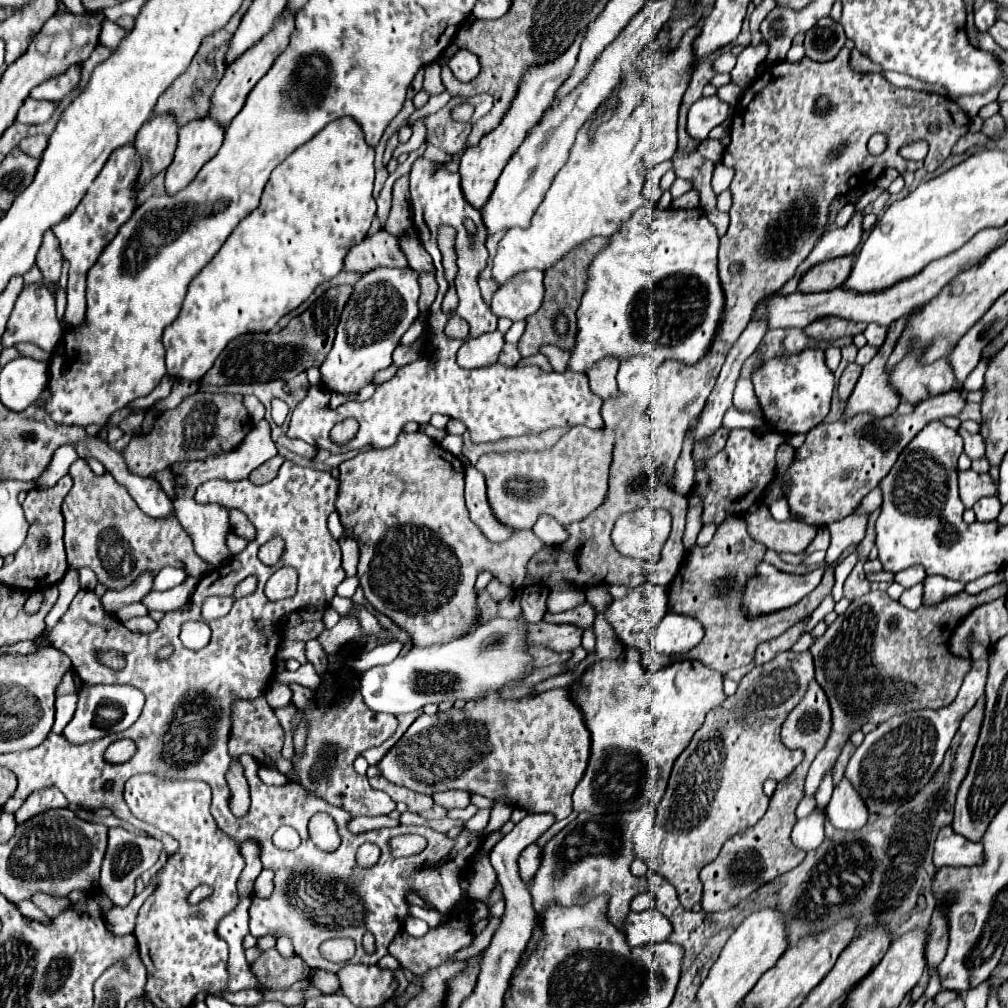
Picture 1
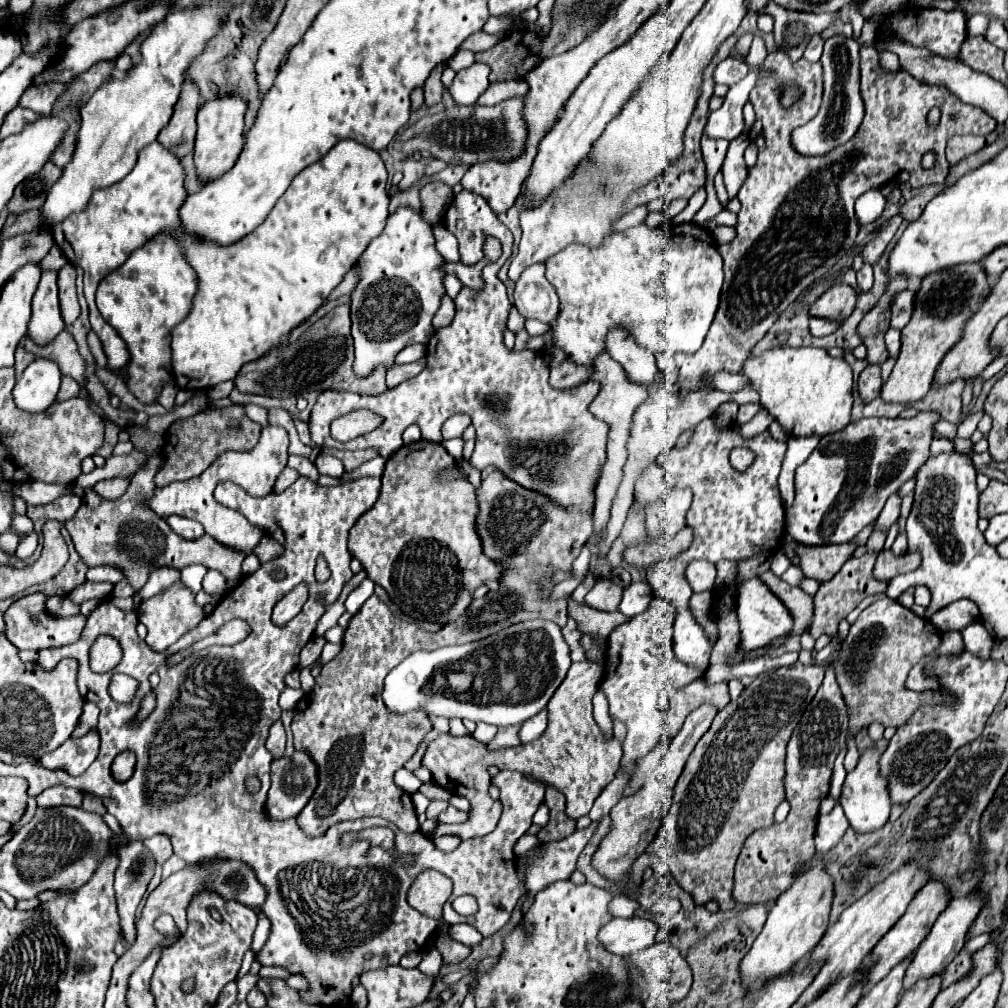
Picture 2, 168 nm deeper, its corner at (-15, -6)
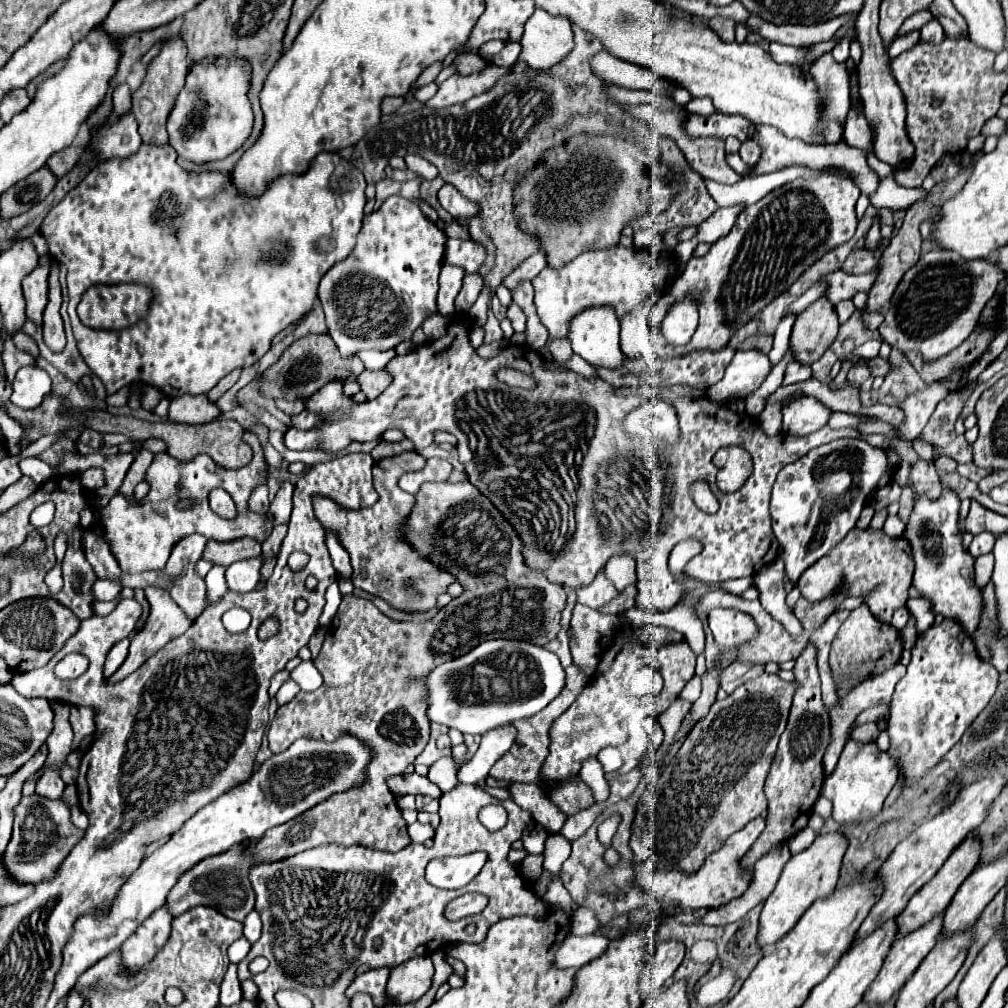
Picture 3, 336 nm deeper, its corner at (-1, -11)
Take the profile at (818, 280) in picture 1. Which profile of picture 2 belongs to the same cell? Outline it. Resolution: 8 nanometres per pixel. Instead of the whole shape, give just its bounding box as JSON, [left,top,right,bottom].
[810,284,856,322]

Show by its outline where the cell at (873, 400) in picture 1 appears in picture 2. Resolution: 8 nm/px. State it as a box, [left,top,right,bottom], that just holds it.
[882,264,992,404]

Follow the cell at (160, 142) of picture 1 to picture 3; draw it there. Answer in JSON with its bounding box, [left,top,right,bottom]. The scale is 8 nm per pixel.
[132,39,188,145]

